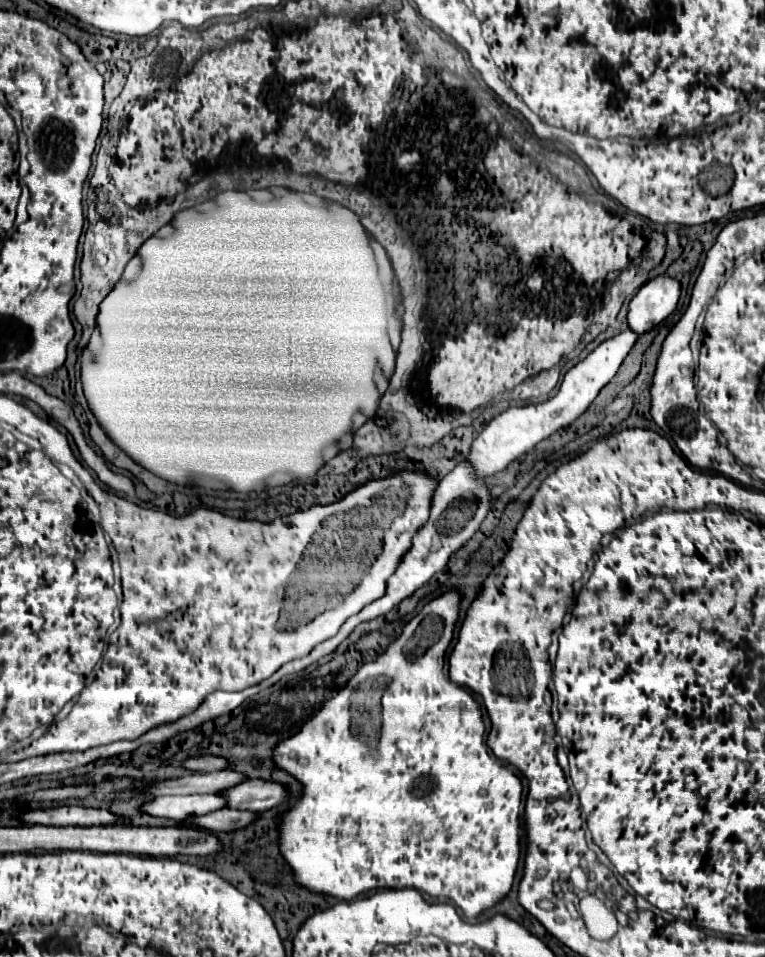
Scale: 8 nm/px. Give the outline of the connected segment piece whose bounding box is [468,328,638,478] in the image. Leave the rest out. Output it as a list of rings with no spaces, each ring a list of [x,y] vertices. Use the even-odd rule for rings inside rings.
[[[628,328],[620,334],[604,340],[596,350],[592,350],[584,360],[580,360],[572,370],[566,372],[564,382],[560,384],[556,396],[552,396],[546,402],[538,402],[538,404],[512,406],[512,408],[504,410],[502,414],[498,414],[474,440],[472,450],[468,454],[468,460],[476,468],[476,474],[478,476],[482,474],[482,478],[486,478],[486,476],[492,476],[492,474],[504,470],[512,460],[520,458],[522,454],[532,450],[538,442],[546,440],[550,434],[572,424],[580,414],[584,414],[586,408],[592,404],[592,400],[598,396],[598,392],[614,378],[622,360],[634,346],[636,338],[638,338],[638,334],[634,334],[634,330]]]

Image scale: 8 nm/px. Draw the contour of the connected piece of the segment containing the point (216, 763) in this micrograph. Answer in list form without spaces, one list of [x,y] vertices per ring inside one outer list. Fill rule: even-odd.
[[[206,754],[206,756],[198,756],[198,758],[186,760],[184,768],[196,770],[196,772],[214,772],[214,770],[220,770],[220,768],[228,768],[228,760],[222,758],[222,756]]]

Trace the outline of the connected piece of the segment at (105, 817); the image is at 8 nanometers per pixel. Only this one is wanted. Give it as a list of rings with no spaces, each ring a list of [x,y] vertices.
[[[60,806],[50,810],[32,810],[20,816],[24,824],[50,824],[50,826],[106,826],[118,824],[122,816],[110,810],[82,808],[82,806]]]

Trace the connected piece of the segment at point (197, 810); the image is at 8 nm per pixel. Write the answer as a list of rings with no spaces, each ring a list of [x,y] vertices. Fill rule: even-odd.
[[[200,794],[200,796],[162,796],[144,804],[142,810],[152,816],[186,820],[192,816],[204,816],[226,808],[226,798],[220,794]]]

